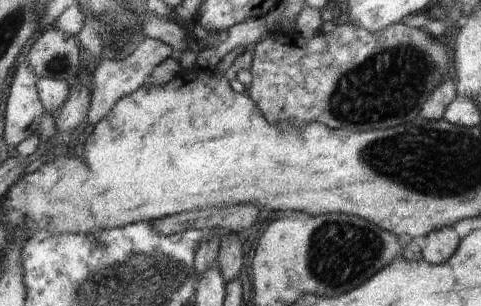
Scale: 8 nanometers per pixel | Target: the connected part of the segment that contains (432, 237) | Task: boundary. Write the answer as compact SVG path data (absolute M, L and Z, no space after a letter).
M444 226L438 230L432 230L424 238L426 243L420 252L424 261L429 264L445 262L458 247L459 238L450 227Z

